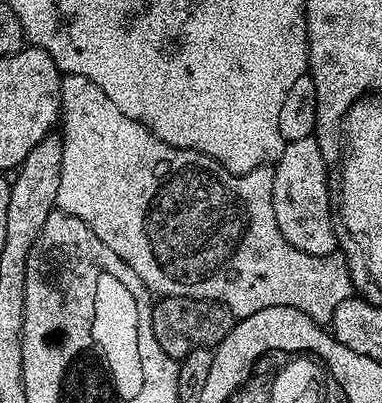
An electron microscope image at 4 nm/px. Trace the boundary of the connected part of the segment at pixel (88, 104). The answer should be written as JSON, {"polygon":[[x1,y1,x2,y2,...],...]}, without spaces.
{"polygon":[[62,74,61,113,63,127,65,123,65,133,63,132,65,157,62,161,62,175,59,177,56,206,66,211,68,215,82,219,123,262,131,265,131,269,135,269,135,273,143,281,145,288,154,296,229,299,229,303,233,303,237,311,254,311,254,313,259,313,259,309,271,309,272,307,296,307,307,317,311,317,314,322,325,325,332,320,335,309,339,309,339,305,343,305,343,301,347,301,354,294,355,286,349,275,349,264,340,254,310,253,308,250,293,247,285,240,275,221,273,171,269,167,256,167,254,171,248,171,246,175,236,175,202,151,194,151,191,147,173,147,172,144,163,142,149,128,144,127,138,119,132,119,123,114,99,85,82,75]]}

